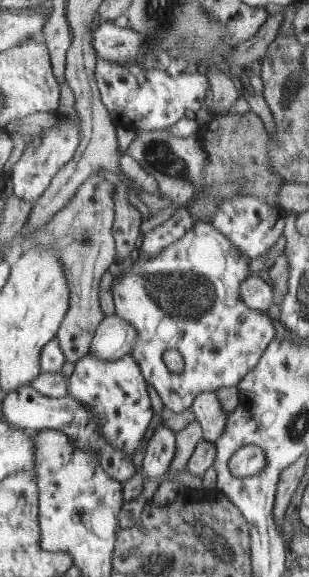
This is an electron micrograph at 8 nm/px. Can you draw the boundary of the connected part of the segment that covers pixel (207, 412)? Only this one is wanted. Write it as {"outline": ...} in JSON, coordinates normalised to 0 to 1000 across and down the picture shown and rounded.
{"outline":[[[696,679],[638,685],[618,716],[654,735],[667,763],[699,766],[718,757],[741,716],[718,709],[718,698],[706,697],[706,685]]]}

